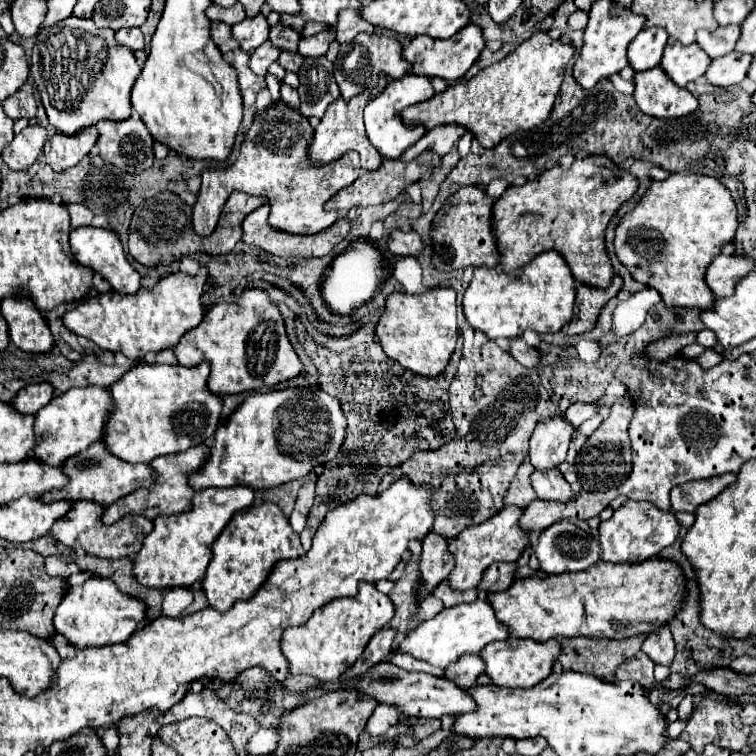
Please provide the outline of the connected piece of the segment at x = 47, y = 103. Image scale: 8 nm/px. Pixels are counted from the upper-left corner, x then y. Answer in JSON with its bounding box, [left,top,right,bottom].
[30,16,140,134]

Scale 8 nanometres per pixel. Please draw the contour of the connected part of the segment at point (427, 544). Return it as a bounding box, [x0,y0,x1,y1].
[420,532,454,600]

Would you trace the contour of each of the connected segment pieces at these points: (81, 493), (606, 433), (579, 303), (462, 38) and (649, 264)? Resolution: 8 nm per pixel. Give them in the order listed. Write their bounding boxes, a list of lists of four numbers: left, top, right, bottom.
[[40,440,156,506],[576,396,634,490],[564,276,622,334],[402,24,484,82],[614,172,736,310]]

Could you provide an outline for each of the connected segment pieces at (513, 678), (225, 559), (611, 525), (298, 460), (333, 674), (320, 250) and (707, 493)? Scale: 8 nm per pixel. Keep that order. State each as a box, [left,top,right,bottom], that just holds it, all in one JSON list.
[[480,638,560,688],[202,502,300,612],[600,500,682,562],[190,386,346,490],[282,582,394,682],[242,204,350,258],[670,474,736,512]]

